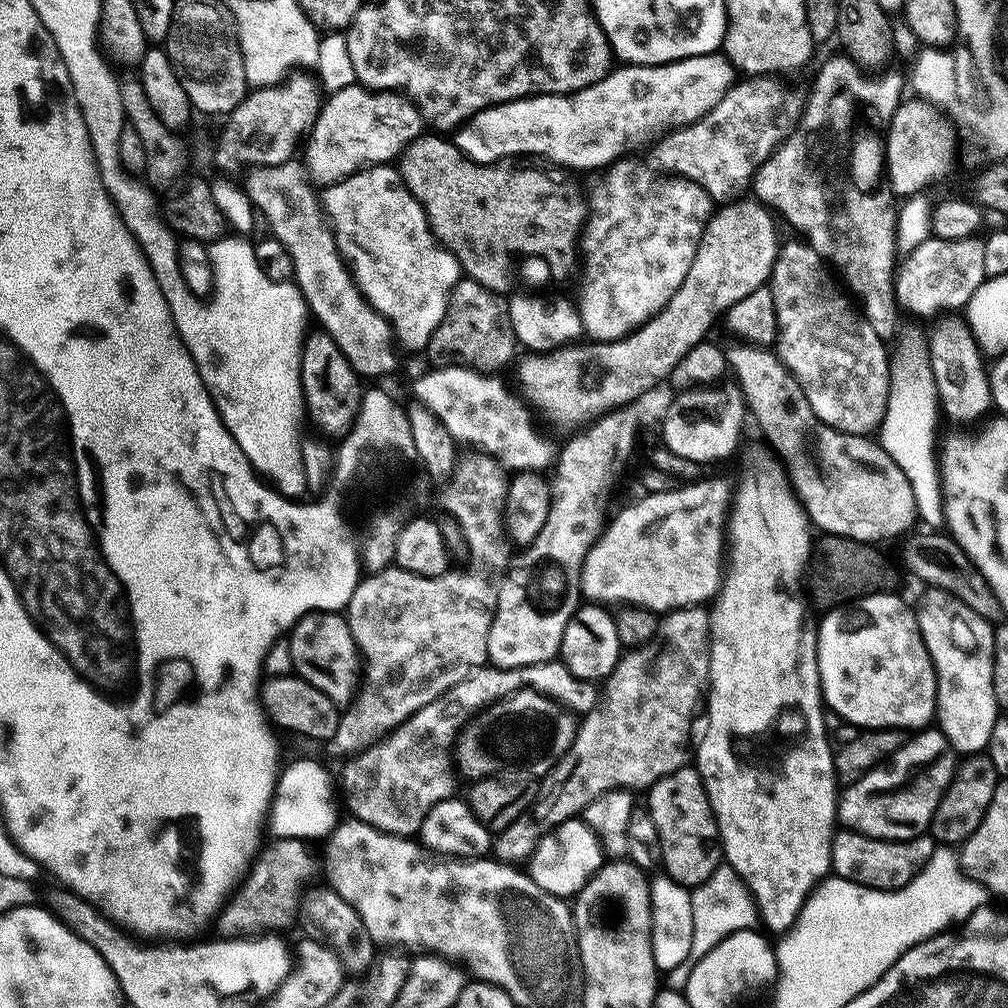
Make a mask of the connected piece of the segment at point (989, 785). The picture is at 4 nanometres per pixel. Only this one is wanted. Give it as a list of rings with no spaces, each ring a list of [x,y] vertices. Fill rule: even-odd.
[[[968,754],[956,765],[956,773],[946,791],[942,802],[938,802],[938,810],[934,810],[934,818],[930,825],[933,840],[944,846],[960,846],[978,830],[990,802],[994,798],[996,785],[1002,777],[996,771],[991,756],[987,754]]]

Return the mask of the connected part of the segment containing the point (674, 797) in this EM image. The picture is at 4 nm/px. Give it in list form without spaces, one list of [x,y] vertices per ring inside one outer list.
[[[692,766],[674,770],[674,774],[666,774],[647,789],[646,796],[646,807],[654,818],[658,849],[664,859],[663,871],[689,890],[705,884],[721,867],[722,845],[716,815],[712,813],[700,773]]]

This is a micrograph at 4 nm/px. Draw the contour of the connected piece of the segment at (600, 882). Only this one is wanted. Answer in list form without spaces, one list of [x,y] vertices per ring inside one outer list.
[[[616,858],[613,859],[611,862],[601,863],[599,870],[592,874],[592,877],[588,879],[587,884],[585,884],[584,887],[580,889],[578,895],[575,897],[574,915],[576,918],[576,936],[577,938],[580,939],[580,955],[585,958],[648,958],[651,957],[652,954],[652,890],[650,887],[650,880],[647,875],[644,877],[644,872],[642,869],[639,868],[638,865],[631,864],[630,861],[631,859],[628,858]]]

